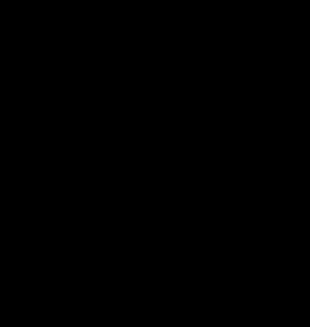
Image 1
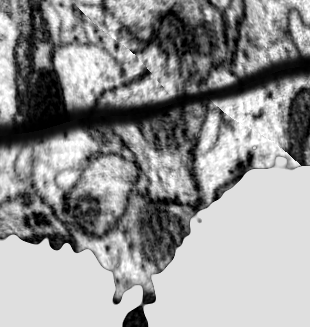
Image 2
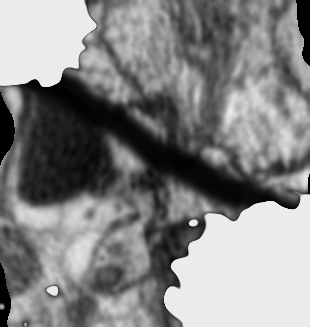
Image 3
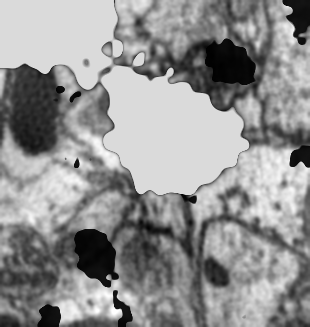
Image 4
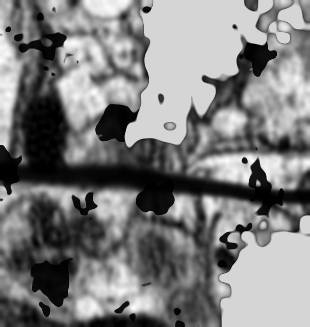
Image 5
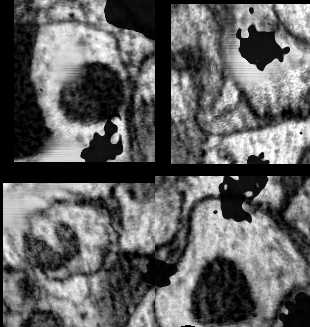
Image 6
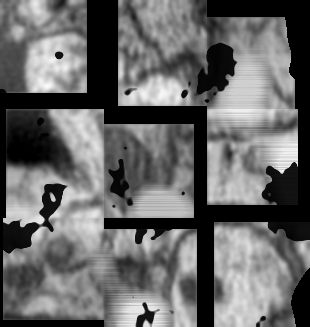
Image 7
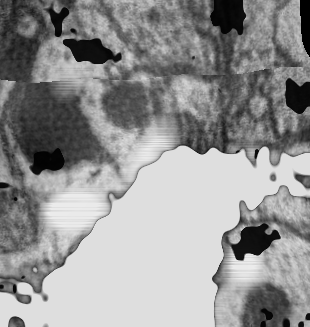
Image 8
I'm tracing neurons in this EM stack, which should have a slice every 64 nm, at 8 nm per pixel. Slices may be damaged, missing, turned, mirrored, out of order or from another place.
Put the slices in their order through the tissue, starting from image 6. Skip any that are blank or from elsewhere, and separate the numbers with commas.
6, 8, 3, 7, 2, 4, 5

